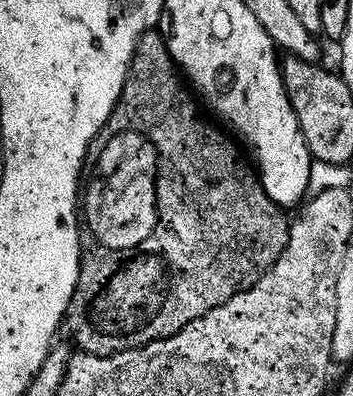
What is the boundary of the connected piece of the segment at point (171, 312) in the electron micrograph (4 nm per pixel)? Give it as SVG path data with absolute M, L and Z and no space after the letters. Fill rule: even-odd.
M145 32L137 39L121 95L106 123L87 145L85 173L101 171L101 177L85 179L81 193L89 195L81 197L109 197L109 175L117 175L119 181L117 187L113 187L113 197L119 199L111 201L109 211L109 219L119 219L119 233L115 237L119 247L109 247L119 251L119 263L115 277L105 281L105 295L101 295L95 303L87 303L87 299L93 295L95 281L101 275L93 275L91 269L85 269L85 275L77 275L75 290L67 304L65 329L71 332L72 339L79 344L76 346L85 353L120 353L126 349L140 349L150 341L172 337L185 325L193 323L193 319L205 316L213 311L213 307L221 307L241 290L254 287L273 267L273 263L277 263L281 251L285 251L291 230L289 217L283 214L286 212L279 204L269 199L259 181L258 172L247 166L238 147L221 130L214 129L199 114L200 106L192 90L185 84L175 60L169 55L166 36L155 32ZM141 129L149 131L161 151L159 187L151 187L153 151L145 143ZM165 231L169 235L179 235L179 239L173 237L173 243L167 245L141 245L141 237L161 237Z

